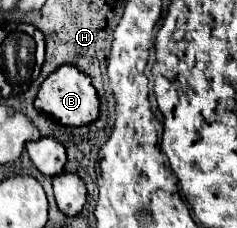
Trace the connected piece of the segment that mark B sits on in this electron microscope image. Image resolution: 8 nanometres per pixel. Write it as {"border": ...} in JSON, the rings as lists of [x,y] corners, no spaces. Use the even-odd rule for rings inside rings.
{"border":[[[61,66],[41,84],[35,98],[35,108],[63,126],[85,126],[99,116],[99,98],[91,86],[91,78],[85,72],[75,66]]]}

